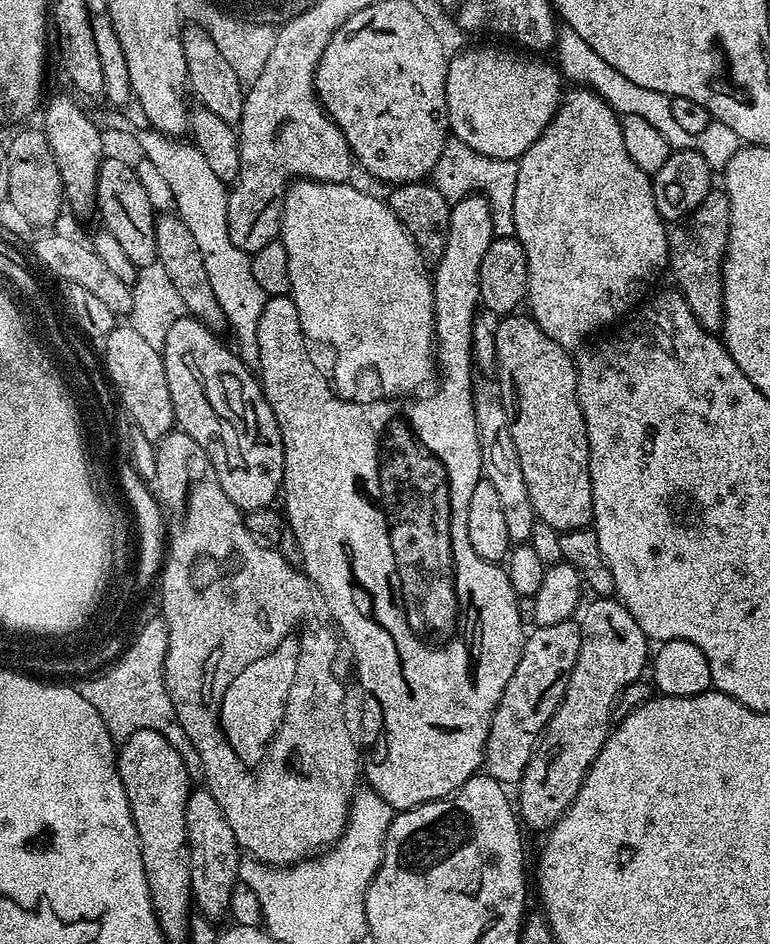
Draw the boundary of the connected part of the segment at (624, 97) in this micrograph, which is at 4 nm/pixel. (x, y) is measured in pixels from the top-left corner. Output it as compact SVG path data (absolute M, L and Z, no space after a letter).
M567 26L559 29L554 45L555 52L558 67L567 81L591 88L621 117L646 118L646 122L650 122L650 126L654 126L654 130L658 130L658 134L662 134L662 138L666 138L669 149L694 150L698 154L702 154L702 158L706 158L706 162L713 170L722 170L728 165L730 158L734 158L734 154L738 154L738 150L742 147L738 134L734 134L734 130L730 130L730 126L722 126L722 122L717 120L713 120L710 126L706 126L706 130L702 130L702 134L689 134L687 130L681 128L670 110L671 96L662 94L658 90L646 90L646 86L638 86L635 82L630 82L630 78L618 74L618 70L614 70L614 66L610 66L610 62L606 62L600 55L594 54L594 50L590 50L590 46L586 46L586 42L582 42L582 38L578 38L578 34L574 34L574 30L570 30Z

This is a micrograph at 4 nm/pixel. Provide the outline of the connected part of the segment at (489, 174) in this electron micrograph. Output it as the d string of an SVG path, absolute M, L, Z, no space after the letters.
M449 139L448 144L442 150L442 158L438 158L438 166L432 172L431 183L435 184L437 190L444 195L448 201L455 202L463 196L482 194L488 200L492 211L492 231L496 236L515 236L514 230L514 186L518 186L518 163L515 160L503 160L502 158L486 158L470 146L466 146L460 140Z

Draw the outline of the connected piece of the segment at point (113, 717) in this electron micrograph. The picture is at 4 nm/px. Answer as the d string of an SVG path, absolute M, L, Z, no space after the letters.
M138 639L128 656L115 661L112 667L116 668L110 669L104 677L96 674L85 679L88 681L84 685L79 685L78 690L82 698L86 698L86 702L90 702L94 710L98 710L113 740L123 742L126 738L130 738L130 734L138 730L154 730L162 734L162 738L166 738L166 742L170 742L170 746L174 746L178 754L182 754L182 762L188 771L189 781L200 782L204 779L202 758L198 750L194 750L194 742L190 742L186 730L182 730L182 726L176 720L174 702L170 702L170 694L164 681L167 649L168 644L158 644L158 650L150 650L150 646L146 650L144 642Z

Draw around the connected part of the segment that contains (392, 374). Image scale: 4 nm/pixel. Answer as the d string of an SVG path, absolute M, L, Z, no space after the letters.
M299 178L288 185L288 191L284 193L284 210L280 214L280 235L278 239L281 244L286 246L286 258L290 258L290 286L292 287L290 295L305 337L309 341L315 342L317 340L320 344L329 344L332 347L332 352L336 355L336 366L334 374L332 373L334 384L345 397L368 398L375 394L380 398L404 398L409 394L419 393L421 391L419 388L431 376L434 376L434 341L436 339L434 280L430 275L429 265L416 248L416 242L412 239L412 235L404 229L402 222L388 207L387 203L381 197L379 200L378 197L371 196L370 193L363 192L362 189L355 188L354 185L355 183L352 182L327 184L321 180L302 180Z

